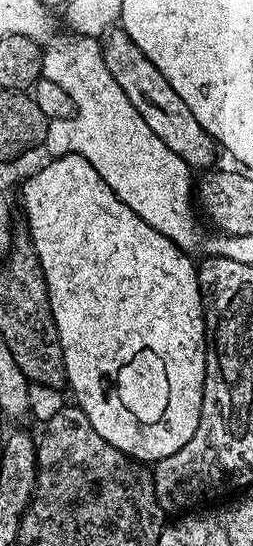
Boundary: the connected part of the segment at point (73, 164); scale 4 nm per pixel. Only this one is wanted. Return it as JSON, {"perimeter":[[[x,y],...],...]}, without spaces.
{"perimeter":[[[60,155],[52,158],[36,175],[31,175],[23,183],[23,211],[27,214],[27,227],[35,255],[43,270],[47,282],[47,292],[51,302],[51,312],[57,325],[57,333],[63,350],[63,373],[66,386],[71,386],[75,394],[74,402],[89,417],[89,425],[113,445],[113,449],[121,449],[130,457],[144,465],[154,465],[159,460],[177,453],[197,433],[199,428],[199,414],[203,400],[203,382],[207,376],[207,356],[209,354],[209,335],[205,330],[205,308],[203,295],[199,292],[199,273],[196,264],[191,264],[192,256],[183,251],[169,237],[157,233],[153,225],[149,225],[85,161],[80,155]]]}

